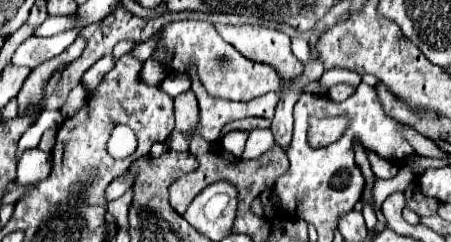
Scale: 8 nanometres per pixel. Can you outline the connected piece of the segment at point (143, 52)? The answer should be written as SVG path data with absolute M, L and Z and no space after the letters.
M147 40L147 42L137 44L137 46L133 48L133 56L139 58L141 62L149 60L149 58L151 58L151 52L155 52L155 40Z

